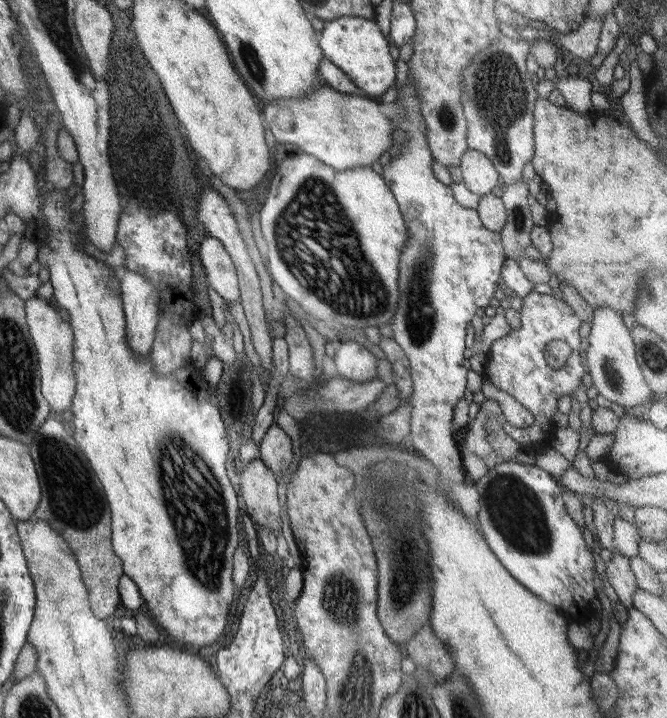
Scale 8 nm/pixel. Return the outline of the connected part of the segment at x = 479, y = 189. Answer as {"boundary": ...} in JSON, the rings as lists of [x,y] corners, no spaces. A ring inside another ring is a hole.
{"boundary":[[[468,149],[463,153],[459,169],[462,171],[462,182],[474,194],[490,194],[496,186],[502,184],[492,161],[477,150]]]}

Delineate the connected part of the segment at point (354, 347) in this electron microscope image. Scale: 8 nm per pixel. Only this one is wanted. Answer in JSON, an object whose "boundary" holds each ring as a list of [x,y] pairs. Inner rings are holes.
{"boundary":[[[341,342],[336,350],[335,362],[342,378],[354,382],[368,382],[377,376],[377,359],[356,342]]]}

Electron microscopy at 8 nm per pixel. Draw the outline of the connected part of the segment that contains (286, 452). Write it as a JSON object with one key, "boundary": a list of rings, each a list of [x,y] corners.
{"boundary":[[[277,422],[270,425],[259,448],[259,458],[266,464],[276,478],[282,477],[294,460],[294,446],[288,432],[278,426]]]}

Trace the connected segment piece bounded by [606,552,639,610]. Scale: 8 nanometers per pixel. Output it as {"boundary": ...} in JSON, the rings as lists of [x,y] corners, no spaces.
{"boundary":[[[615,552],[606,564],[608,582],[616,591],[620,602],[630,610],[633,607],[634,593],[639,586],[631,569],[629,558]]]}

